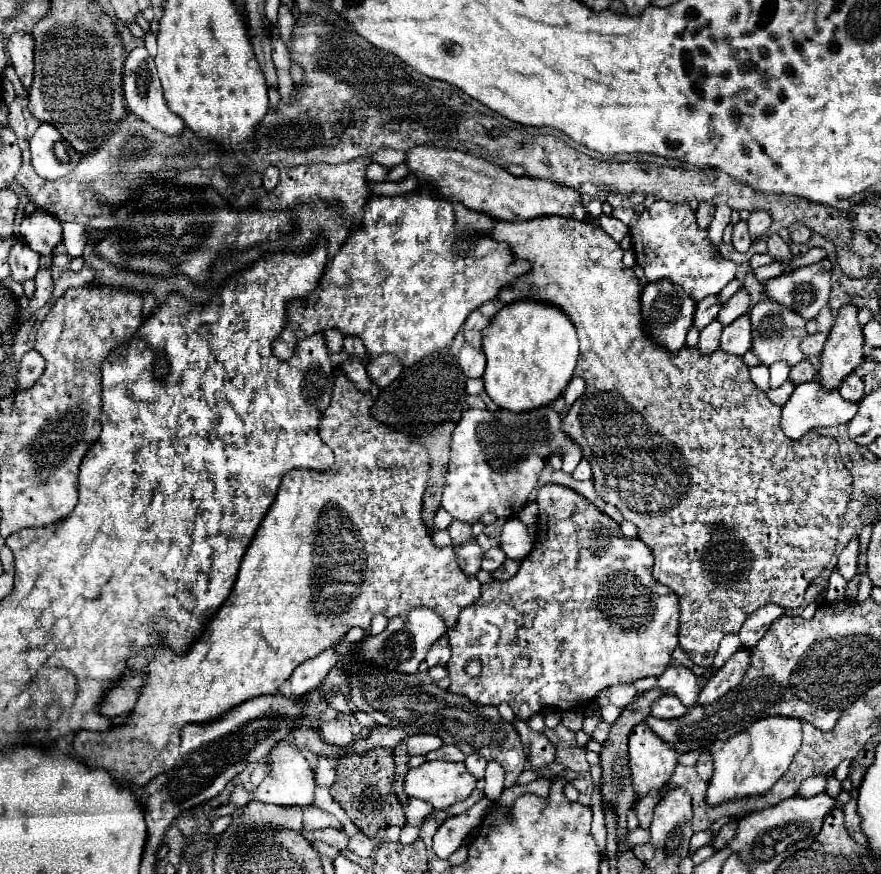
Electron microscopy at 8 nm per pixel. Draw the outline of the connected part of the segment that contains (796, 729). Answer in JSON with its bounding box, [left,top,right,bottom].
[707,716,801,806]

